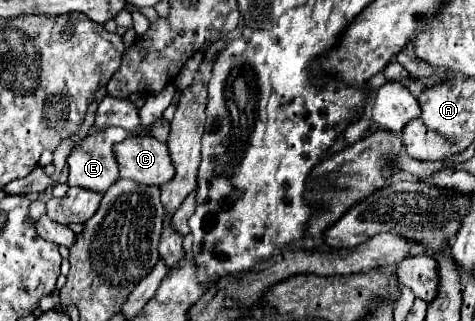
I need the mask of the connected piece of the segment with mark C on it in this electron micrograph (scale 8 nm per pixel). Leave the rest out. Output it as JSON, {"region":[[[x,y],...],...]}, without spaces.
{"region":[[[127,137],[113,147],[119,175],[141,185],[165,185],[175,177],[167,143],[155,137]]]}

